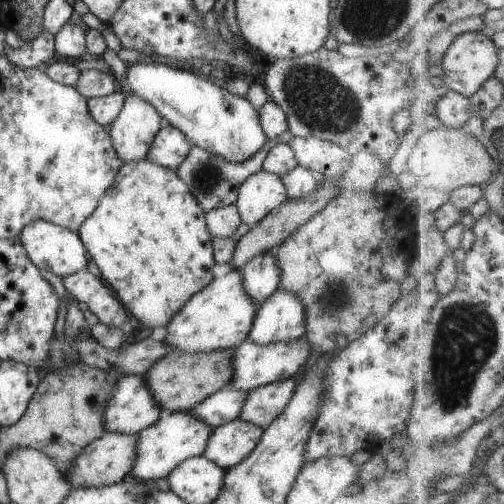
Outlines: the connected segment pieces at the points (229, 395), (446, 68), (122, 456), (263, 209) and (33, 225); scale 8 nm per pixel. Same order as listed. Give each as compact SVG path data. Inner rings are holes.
M226 384L214 394L207 396L202 402L193 406L189 412L206 426L215 429L224 423L230 422L240 416L240 410L244 406L248 394L242 390L234 390Z
M484 31L466 32L456 39L438 71L439 81L445 89L473 97L498 72L500 54L491 34Z
M105 432L100 438L87 444L82 454L76 456L72 468L64 474L66 480L73 486L82 488L102 488L122 481L129 476L136 462L136 440L138 440L137 434Z
M262 169L240 185L235 205L242 222L253 227L286 198L287 190L281 177Z
M33 220L24 227L18 238L20 244L32 260L36 268L40 270L49 270L64 278L79 270L85 270L88 264L88 254L84 243L80 240L79 233L69 228L45 221Z

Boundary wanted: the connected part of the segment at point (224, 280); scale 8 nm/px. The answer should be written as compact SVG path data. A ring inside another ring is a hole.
M232 267L225 276L212 279L208 286L189 298L182 310L172 317L165 326L164 344L190 354L235 348L248 340L255 311L260 305L252 302L250 296L244 292L243 270Z

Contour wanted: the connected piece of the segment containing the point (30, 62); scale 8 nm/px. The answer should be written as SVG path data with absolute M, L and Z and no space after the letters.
M43 30L34 40L25 41L22 48L10 48L6 43L5 56L16 66L25 69L36 68L48 62L55 53L55 36Z

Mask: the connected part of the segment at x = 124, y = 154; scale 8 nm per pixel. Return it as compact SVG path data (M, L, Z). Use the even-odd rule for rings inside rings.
M134 95L125 98L120 114L111 124L109 135L114 150L122 162L138 162L146 159L154 136L165 121L146 100Z

